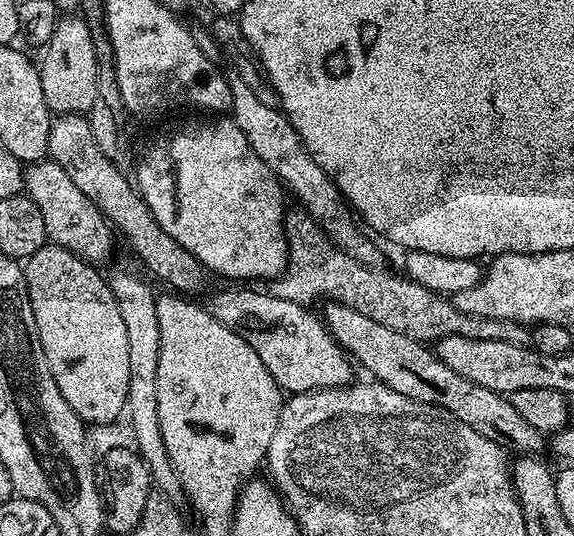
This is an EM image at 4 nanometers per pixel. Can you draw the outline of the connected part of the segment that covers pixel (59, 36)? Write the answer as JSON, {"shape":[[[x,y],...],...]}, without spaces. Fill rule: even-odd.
{"shape":[[[64,16],[60,21],[56,23],[54,28],[54,36],[50,36],[48,45],[43,47],[42,54],[44,59],[39,59],[38,69],[40,71],[40,79],[42,80],[42,96],[46,96],[46,104],[53,115],[61,116],[65,114],[78,114],[87,115],[90,108],[94,108],[94,96],[98,96],[98,60],[96,59],[96,53],[94,52],[94,40],[92,39],[92,29],[88,27],[88,23],[84,21],[80,16]]]}

